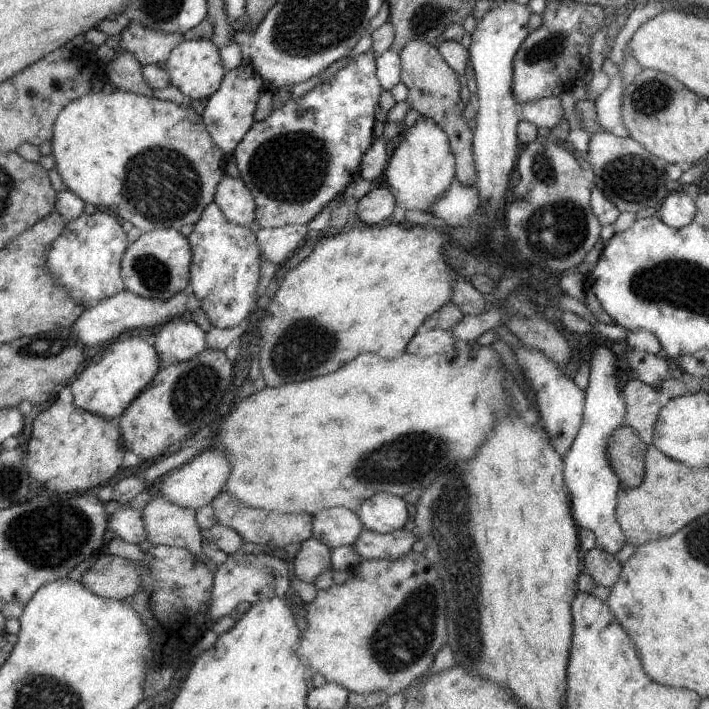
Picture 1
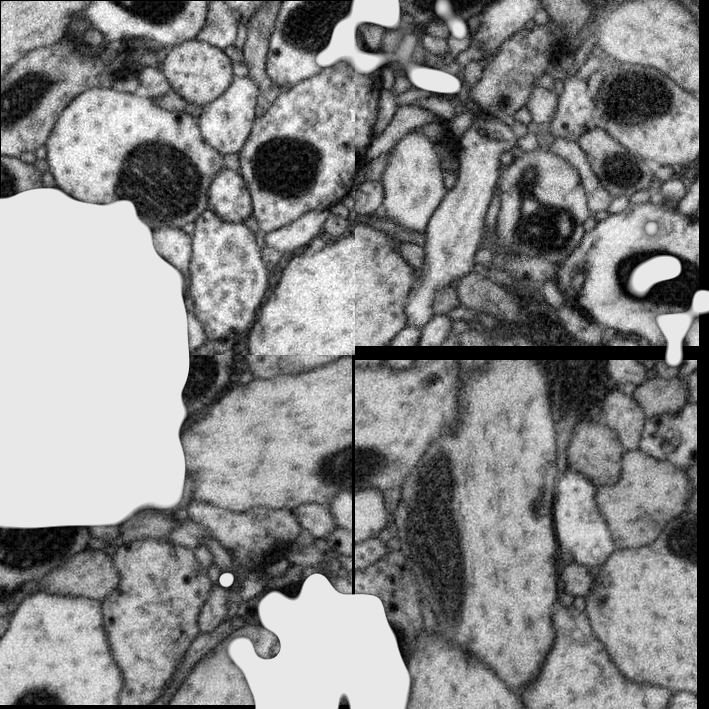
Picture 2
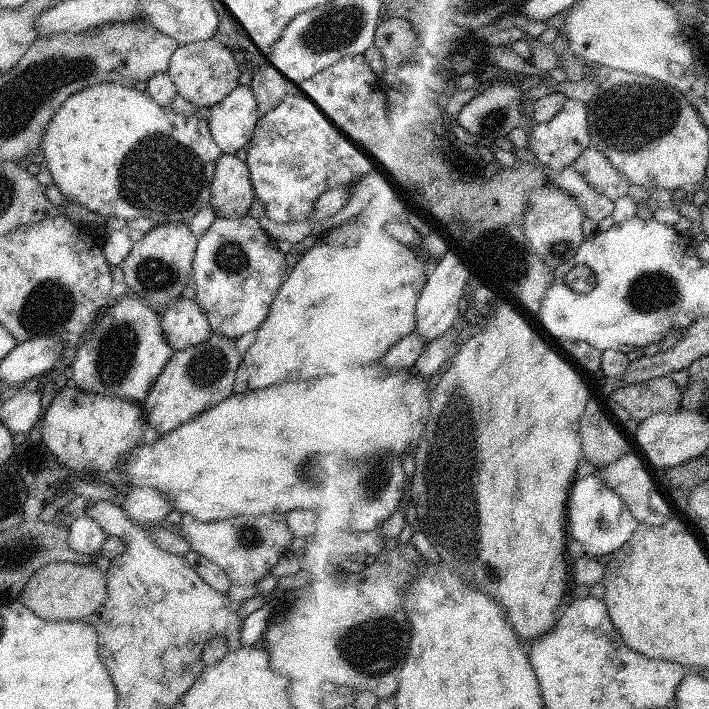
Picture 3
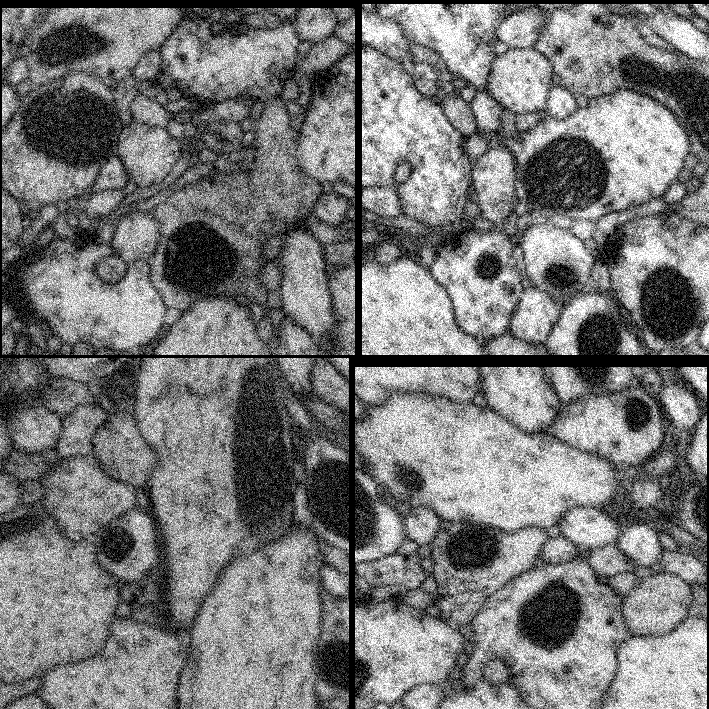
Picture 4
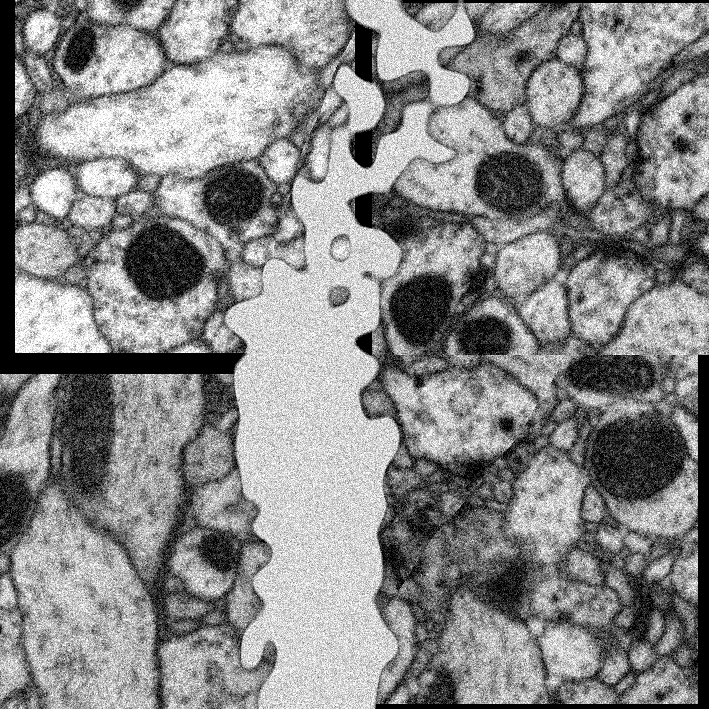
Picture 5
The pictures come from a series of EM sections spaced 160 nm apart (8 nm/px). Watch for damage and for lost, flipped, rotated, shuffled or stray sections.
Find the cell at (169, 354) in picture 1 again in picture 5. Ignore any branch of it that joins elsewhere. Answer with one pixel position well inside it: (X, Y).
(547, 311)

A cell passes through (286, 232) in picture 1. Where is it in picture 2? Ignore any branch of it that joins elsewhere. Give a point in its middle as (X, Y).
(294, 236)

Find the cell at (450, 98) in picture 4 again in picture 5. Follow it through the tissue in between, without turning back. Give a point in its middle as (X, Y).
(614, 157)

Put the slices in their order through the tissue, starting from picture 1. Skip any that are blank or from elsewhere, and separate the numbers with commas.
1, 2, 3, 4, 5

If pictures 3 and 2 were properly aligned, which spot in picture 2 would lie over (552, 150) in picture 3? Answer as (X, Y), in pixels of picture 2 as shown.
(552, 138)

